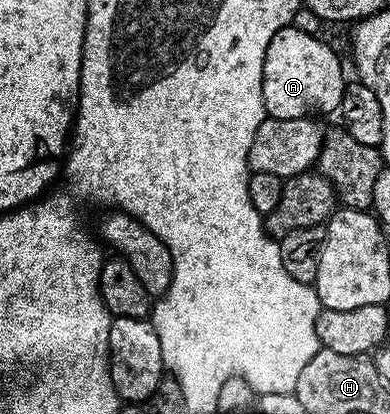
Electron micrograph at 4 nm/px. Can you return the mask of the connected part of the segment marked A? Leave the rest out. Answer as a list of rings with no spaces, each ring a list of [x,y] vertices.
[[[294,26],[283,27],[270,41],[266,49],[266,61],[262,65],[262,101],[264,113],[270,119],[306,119],[321,117],[339,112],[344,96],[346,78],[344,67],[336,56],[336,51],[328,43],[323,43],[321,36],[311,35]]]

